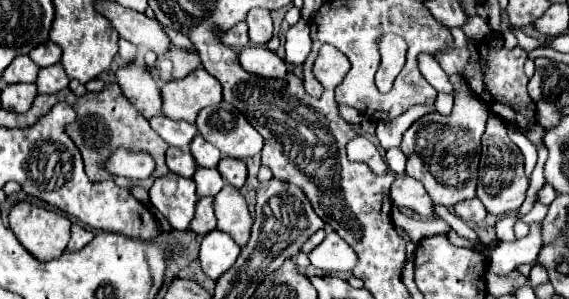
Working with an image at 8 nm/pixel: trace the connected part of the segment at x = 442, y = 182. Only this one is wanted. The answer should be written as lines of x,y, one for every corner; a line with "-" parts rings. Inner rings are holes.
456,92
452,114
426,114
404,132
402,152
408,158
406,174
422,182
434,202
454,206
466,198
476,196
480,138
486,130
488,114
488,104
480,96
472,92

